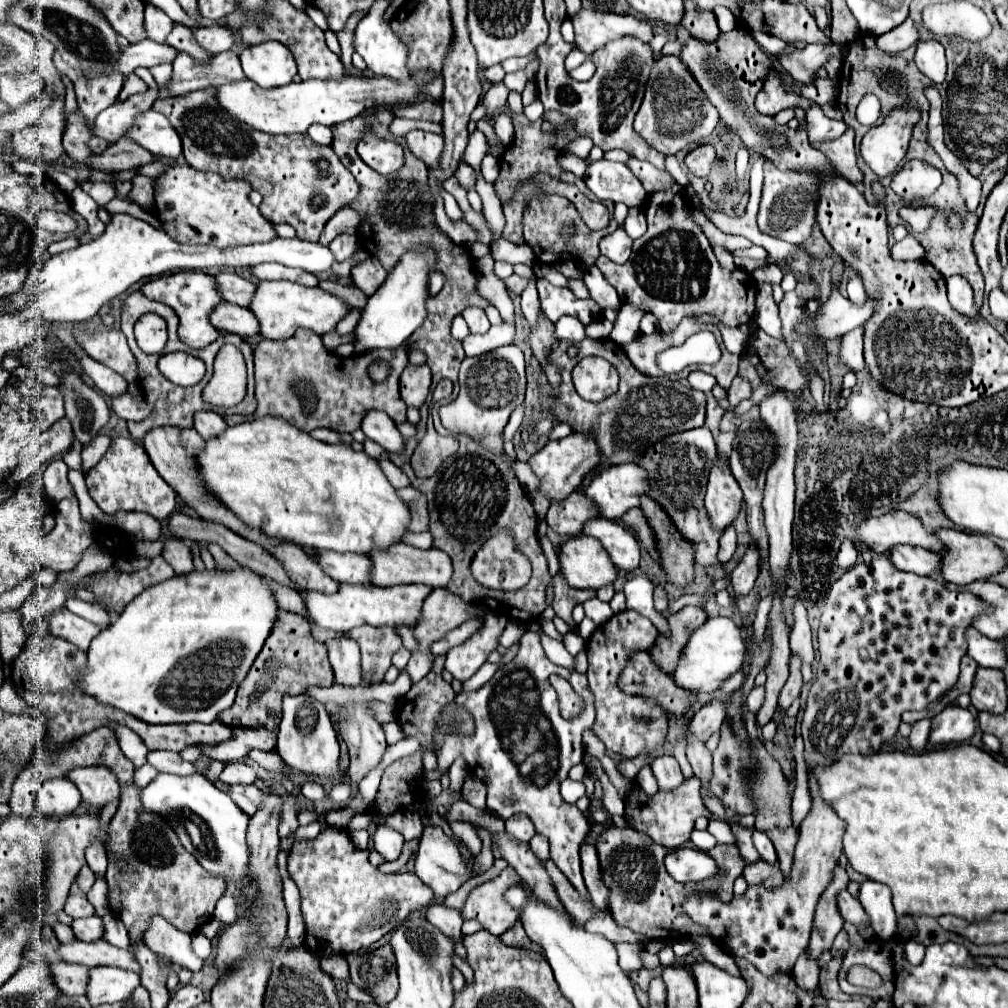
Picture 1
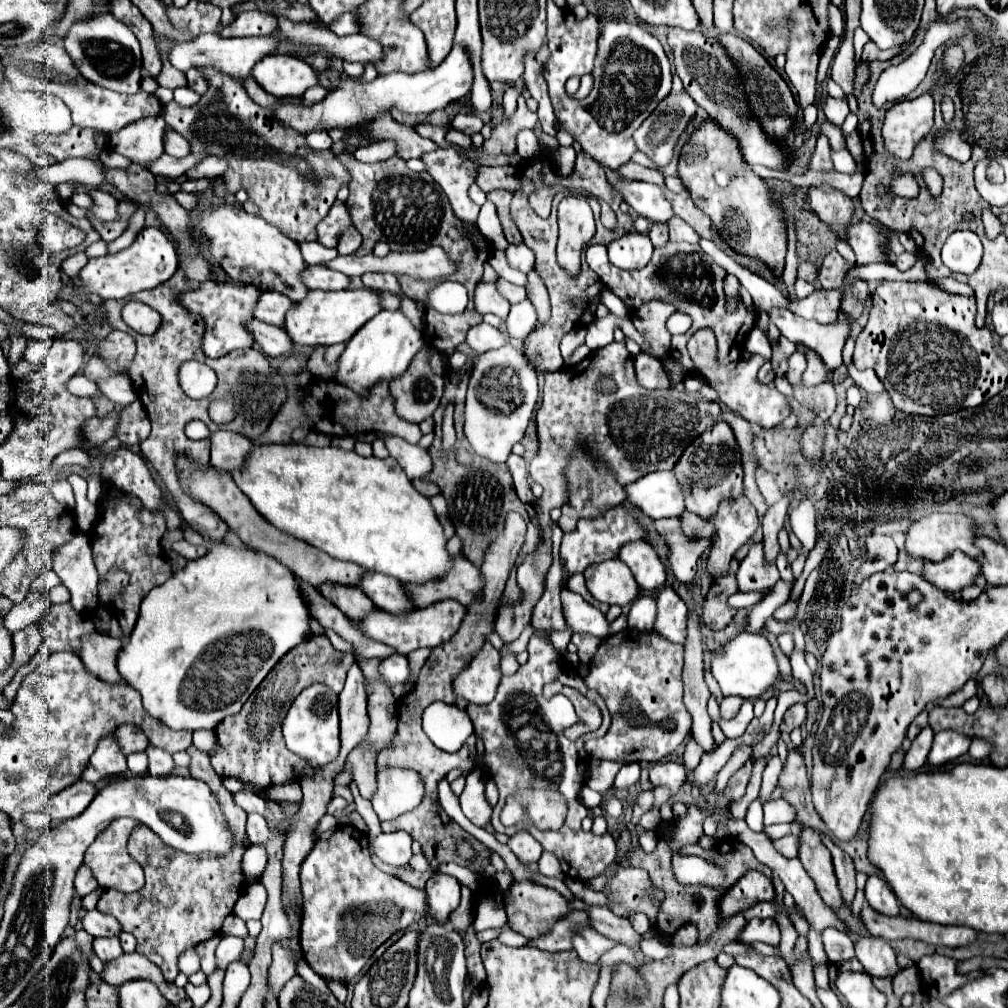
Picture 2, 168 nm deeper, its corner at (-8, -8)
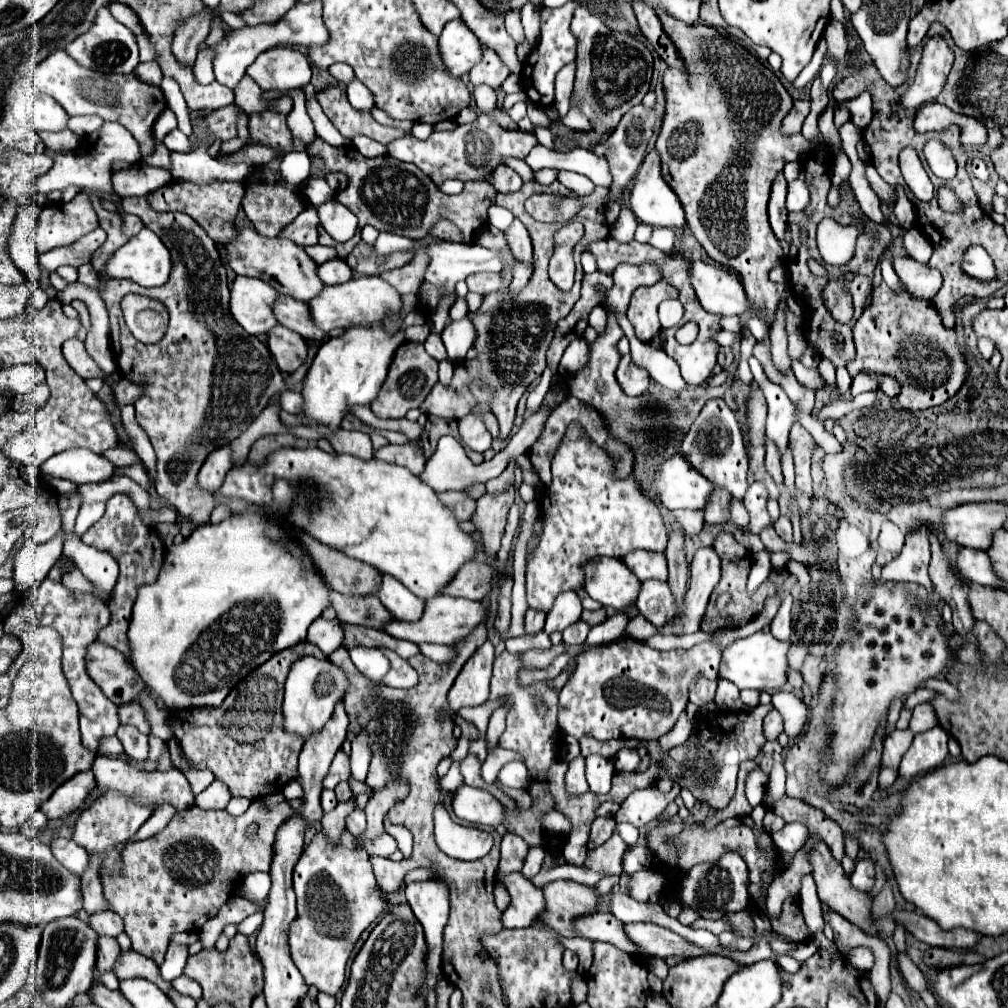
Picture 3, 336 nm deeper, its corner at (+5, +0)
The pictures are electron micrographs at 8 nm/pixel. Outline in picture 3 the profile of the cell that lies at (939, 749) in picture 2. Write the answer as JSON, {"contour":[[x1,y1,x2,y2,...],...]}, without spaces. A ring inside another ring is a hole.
{"contour":[[936,725,930,731,918,733,914,737,914,743,902,757,898,775,902,779,912,781,914,777,940,767,948,755,948,739,950,735,940,725]]}

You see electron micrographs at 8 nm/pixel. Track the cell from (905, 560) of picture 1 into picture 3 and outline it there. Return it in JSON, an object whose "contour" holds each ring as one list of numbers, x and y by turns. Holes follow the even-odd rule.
{"contour":[[960,547,958,553,958,575,964,581,974,581,980,585,992,585,996,587,998,583,1004,583,992,569,992,559,986,551,972,549,972,547]]}

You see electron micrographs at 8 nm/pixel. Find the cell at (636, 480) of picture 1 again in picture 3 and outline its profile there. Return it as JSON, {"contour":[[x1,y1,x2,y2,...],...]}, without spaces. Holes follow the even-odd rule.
{"contour":[[676,453,654,471,650,489,668,509,702,509,714,485]]}

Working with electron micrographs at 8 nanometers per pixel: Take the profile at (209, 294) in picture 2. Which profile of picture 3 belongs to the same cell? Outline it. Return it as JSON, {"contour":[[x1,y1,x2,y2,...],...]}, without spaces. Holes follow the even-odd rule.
{"contour":[[236,277,232,283,230,311,234,319,252,335,264,335,278,325,274,319,274,299,280,293,268,283,254,277]]}

